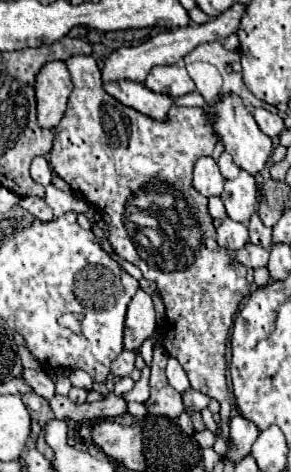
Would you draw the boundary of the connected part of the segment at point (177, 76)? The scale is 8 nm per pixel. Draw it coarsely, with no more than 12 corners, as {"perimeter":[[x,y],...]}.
{"perimeter":[[154,67],[144,85],[170,97],[194,91],[186,69]]}

